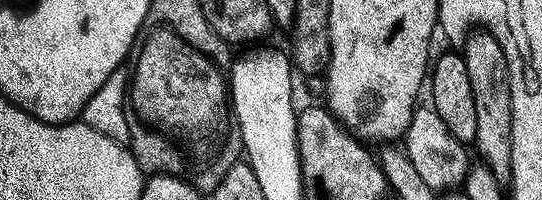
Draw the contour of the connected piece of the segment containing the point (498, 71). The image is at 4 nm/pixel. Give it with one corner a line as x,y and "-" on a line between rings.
475,30
461,47
465,58
465,70
469,74
469,86
473,86
473,107
477,110
477,134
473,147
479,151
478,159
501,182
511,174
511,155
513,154
513,106
511,105
511,75
501,42
492,32

